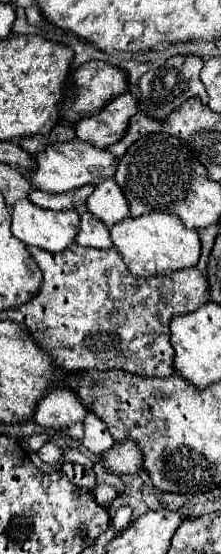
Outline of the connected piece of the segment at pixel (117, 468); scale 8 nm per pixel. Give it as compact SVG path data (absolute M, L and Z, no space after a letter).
M124 439L122 443L114 443L108 451L104 451L98 461L112 475L138 475L144 471L144 455L134 439Z

